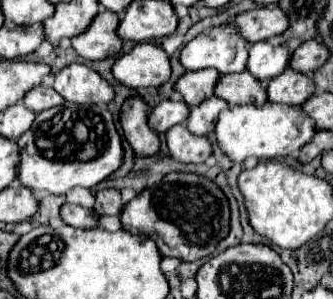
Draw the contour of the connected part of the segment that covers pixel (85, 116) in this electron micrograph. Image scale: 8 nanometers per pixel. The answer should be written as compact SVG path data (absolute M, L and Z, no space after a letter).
M57 105L41 111L19 139L17 179L23 187L65 195L71 187L95 187L123 161L123 147L107 105Z

